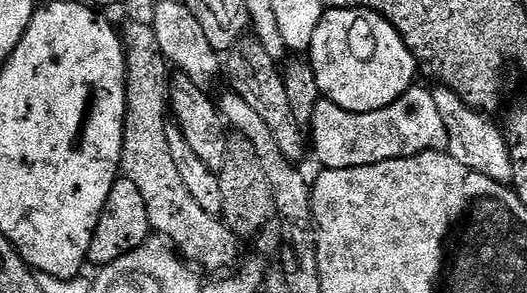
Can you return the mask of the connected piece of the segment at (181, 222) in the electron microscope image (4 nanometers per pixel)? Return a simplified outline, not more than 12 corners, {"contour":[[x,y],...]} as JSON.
{"contour":[[153,26],[121,30],[122,177],[152,231],[200,271],[240,239],[189,196],[169,152],[169,63]]}

